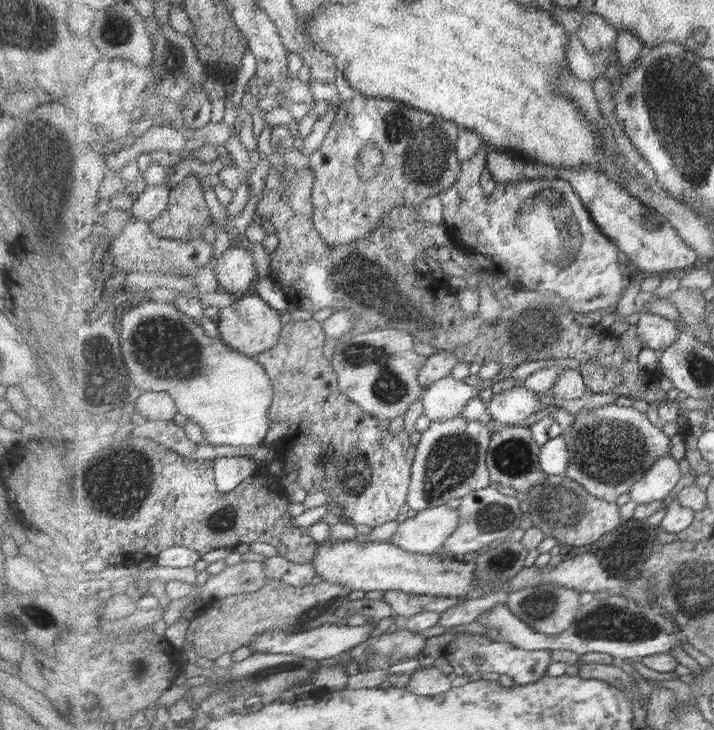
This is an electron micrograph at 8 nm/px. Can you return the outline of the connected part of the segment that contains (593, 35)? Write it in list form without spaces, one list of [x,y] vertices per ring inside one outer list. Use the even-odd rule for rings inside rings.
[[[590,14],[584,18],[575,35],[583,42],[588,53],[595,54],[607,47],[614,47],[618,29],[611,26],[606,18]]]

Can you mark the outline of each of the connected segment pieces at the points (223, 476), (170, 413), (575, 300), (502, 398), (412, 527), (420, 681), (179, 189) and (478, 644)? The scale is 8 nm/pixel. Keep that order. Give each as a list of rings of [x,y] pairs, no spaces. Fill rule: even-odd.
[[[244,456],[218,458],[214,461],[218,489],[222,493],[233,492],[243,480],[258,474],[260,465],[258,461]]]
[[[145,391],[135,400],[130,411],[151,421],[173,421],[178,412],[178,406],[168,392]]]
[[[483,154],[465,161],[465,163],[462,164],[462,173],[460,174],[459,180],[455,182],[449,190],[439,194],[445,207],[446,218],[444,219],[444,224],[452,234],[457,248],[470,259],[471,265],[490,274],[503,274],[508,278],[510,284],[521,284],[520,288],[532,291],[558,292],[569,302],[570,307],[576,313],[607,310],[607,308],[611,308],[613,304],[619,304],[621,298],[623,298],[623,288],[629,280],[626,272],[621,269],[621,264],[619,264],[619,260],[621,260],[619,256],[621,256],[622,250],[599,229],[598,224],[595,223],[592,218],[591,212],[587,210],[586,203],[584,203],[582,198],[575,192],[574,186],[571,186],[570,182],[561,179],[524,179],[523,182],[499,182],[491,194],[486,194],[480,183],[480,178],[486,169],[486,164],[487,156],[485,157]]]
[[[520,383],[501,394],[491,395],[488,407],[494,420],[511,426],[524,426],[523,420],[529,420],[531,424],[550,409],[541,404],[539,394]]]
[[[447,504],[419,511],[414,517],[402,518],[391,543],[415,554],[433,555],[442,549],[447,539],[459,528],[460,512]]]
[[[432,665],[421,667],[413,673],[405,687],[407,691],[420,696],[437,696],[449,692],[451,688],[451,678]]]
[[[189,175],[184,179],[181,179],[178,185],[171,188],[173,194],[171,194],[171,202],[169,202],[169,208],[167,208],[167,218],[171,222],[161,222],[161,220],[154,221],[150,224],[152,231],[161,238],[169,238],[171,240],[184,240],[198,237],[203,234],[203,227],[212,221],[211,210],[205,202],[203,197],[203,190],[201,184],[199,184],[199,176]]]
[[[459,634],[448,643],[443,651],[443,655],[453,666],[455,674],[458,676],[468,676],[480,672],[486,674],[495,672],[506,674],[511,677],[517,685],[528,685],[536,683],[547,675],[549,664],[553,664],[554,658],[550,650],[523,650],[510,643],[493,642],[484,635]],[[481,662],[481,666],[477,664]]]

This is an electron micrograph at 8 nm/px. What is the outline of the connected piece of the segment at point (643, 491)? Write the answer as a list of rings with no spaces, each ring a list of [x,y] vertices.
[[[671,455],[661,457],[647,474],[632,486],[629,496],[637,505],[663,501],[679,484],[682,474],[675,458]]]

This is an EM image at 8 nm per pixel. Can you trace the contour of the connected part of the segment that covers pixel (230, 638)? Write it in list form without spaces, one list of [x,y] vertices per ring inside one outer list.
[[[271,580],[257,592],[247,592],[225,597],[205,604],[191,620],[187,630],[187,640],[191,641],[198,657],[215,660],[227,652],[235,652],[241,646],[248,646],[265,632],[293,631],[309,628],[301,624],[303,614],[307,614],[317,604],[333,603],[351,594],[351,589],[339,584],[321,581],[316,585],[295,587],[283,581]]]

